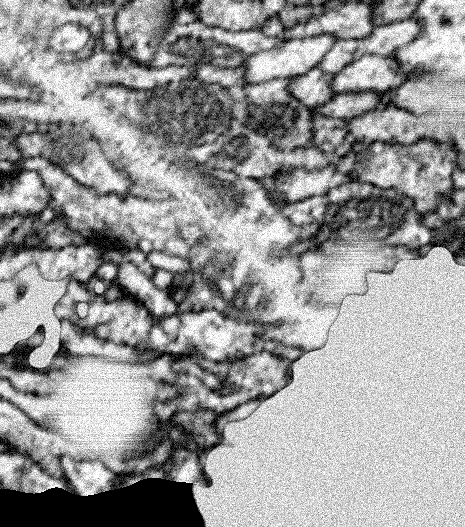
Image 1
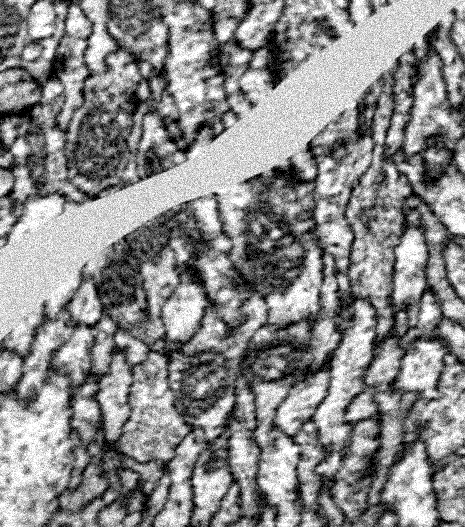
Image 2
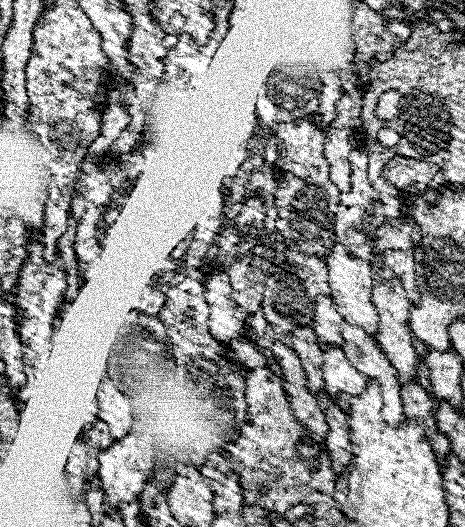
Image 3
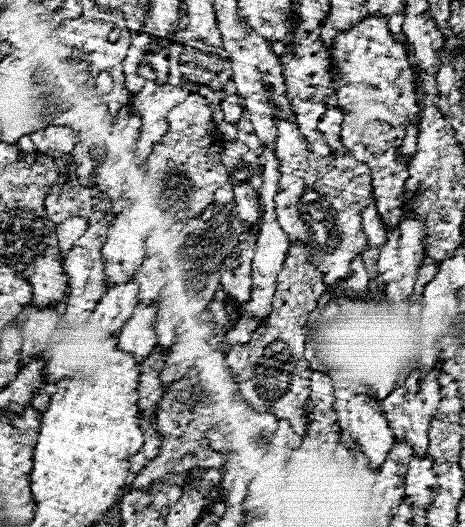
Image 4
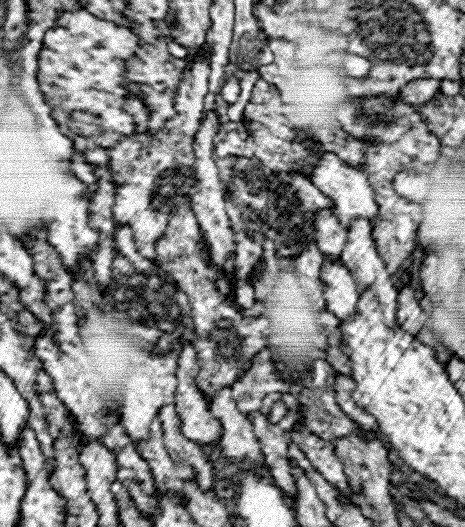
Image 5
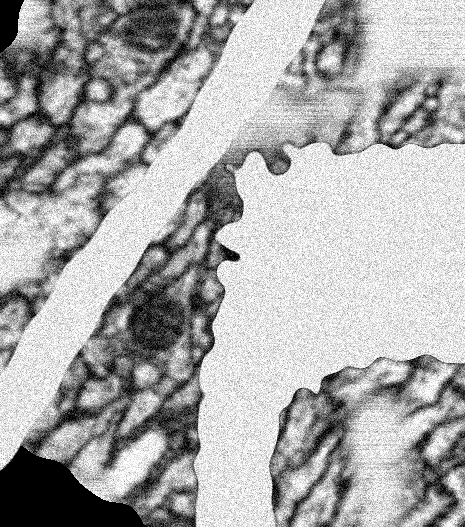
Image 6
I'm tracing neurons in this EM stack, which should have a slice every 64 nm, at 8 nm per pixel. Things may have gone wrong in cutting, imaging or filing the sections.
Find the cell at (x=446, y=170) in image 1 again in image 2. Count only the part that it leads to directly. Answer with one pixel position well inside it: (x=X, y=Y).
(x=154, y=430)

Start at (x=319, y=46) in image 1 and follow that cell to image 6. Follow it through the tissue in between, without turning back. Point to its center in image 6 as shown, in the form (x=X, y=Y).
(x=182, y=85)

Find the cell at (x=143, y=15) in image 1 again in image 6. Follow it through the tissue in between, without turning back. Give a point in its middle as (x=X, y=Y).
(x=122, y=4)

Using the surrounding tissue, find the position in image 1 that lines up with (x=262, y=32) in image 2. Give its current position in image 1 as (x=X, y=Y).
(x=79, y=272)

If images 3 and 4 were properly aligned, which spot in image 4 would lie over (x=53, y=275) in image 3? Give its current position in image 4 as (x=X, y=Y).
(x=392, y=278)

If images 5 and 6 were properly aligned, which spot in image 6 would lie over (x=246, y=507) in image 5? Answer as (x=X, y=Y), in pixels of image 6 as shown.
(x=142, y=470)

